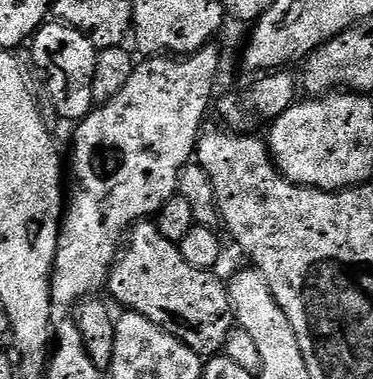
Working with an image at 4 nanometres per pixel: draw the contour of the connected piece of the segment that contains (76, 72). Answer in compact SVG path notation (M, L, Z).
M59 21L45 22L32 36L32 59L36 67L48 78L47 98L54 101L54 109L61 120L85 119L94 109L92 86L94 85L94 65L98 49L78 29Z

